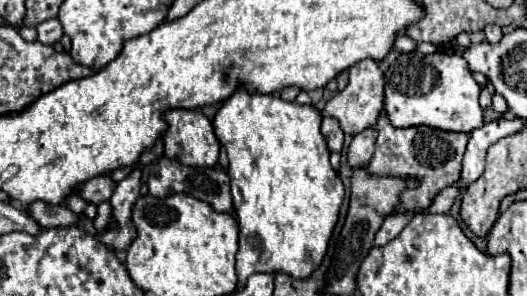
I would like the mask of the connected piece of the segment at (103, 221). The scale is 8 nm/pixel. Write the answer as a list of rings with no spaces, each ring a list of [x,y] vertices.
[[[103,201],[101,205],[99,205],[99,211],[97,211],[97,217],[95,217],[95,221],[93,221],[93,225],[95,225],[95,229],[97,231],[105,231],[109,225],[111,225],[111,207],[109,207],[109,203],[107,201]]]

